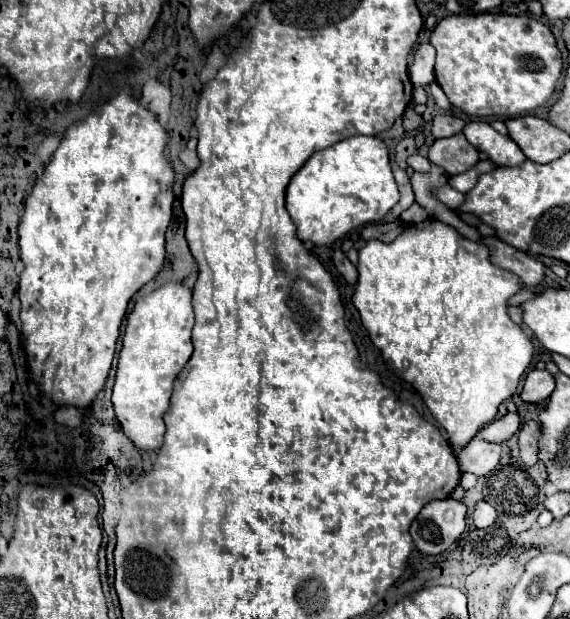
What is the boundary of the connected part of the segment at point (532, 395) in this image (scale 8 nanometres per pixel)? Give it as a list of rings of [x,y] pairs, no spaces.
[[[532,370],[524,380],[524,388],[520,398],[530,404],[544,402],[554,390],[554,376],[546,370]]]

